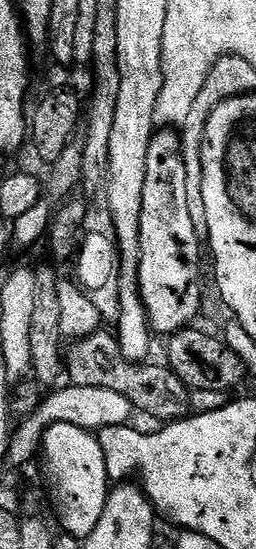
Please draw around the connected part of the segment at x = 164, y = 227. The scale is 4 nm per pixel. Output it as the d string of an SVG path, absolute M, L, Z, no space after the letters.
M160 130L147 149L141 264L137 270L137 285L149 314L149 326L158 336L168 337L185 330L201 311L201 294L205 291L201 280L201 247L203 251L203 240L195 233L191 209L187 209L187 165L182 136Z

